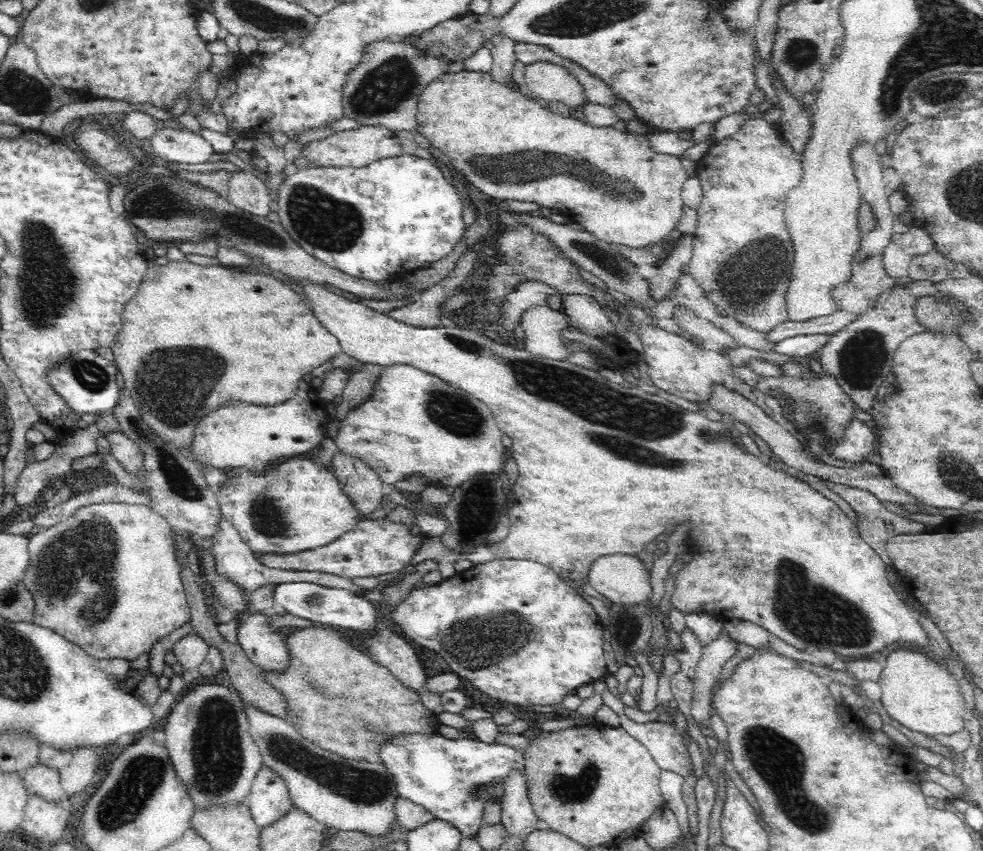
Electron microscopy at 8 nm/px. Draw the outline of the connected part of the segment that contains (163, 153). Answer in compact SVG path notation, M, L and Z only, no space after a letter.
M159 125L147 140L154 154L172 163L200 164L214 154L210 143L191 131L183 132Z

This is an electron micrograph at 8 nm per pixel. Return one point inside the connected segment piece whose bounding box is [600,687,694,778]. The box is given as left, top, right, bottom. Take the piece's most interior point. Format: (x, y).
(666, 745)

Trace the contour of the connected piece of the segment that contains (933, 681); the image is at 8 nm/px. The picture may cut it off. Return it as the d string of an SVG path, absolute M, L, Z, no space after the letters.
M908 648L892 650L886 654L876 683L881 690L884 710L902 726L926 736L948 736L964 728L964 696L955 675L926 656L926 653Z

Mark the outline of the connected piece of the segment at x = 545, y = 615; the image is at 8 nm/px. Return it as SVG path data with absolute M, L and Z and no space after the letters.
M496 559L487 560L482 564L472 565L464 572L456 573L448 579L443 579L439 584L426 586L426 588L414 589L402 604L396 608L396 612L392 614L395 624L398 624L406 636L406 640L410 641L416 648L428 648L430 652L442 658L450 670L468 680L470 684L480 694L486 694L490 698L511 703L513 705L533 705L540 704L545 706L556 706L568 696L570 690L576 690L580 686L588 686L598 681L603 681L608 675L605 667L603 652L604 644L602 636L602 626L598 626L598 616L594 614L594 610L590 608L590 604L586 604L560 576L543 564L531 560L512 560L512 559Z

